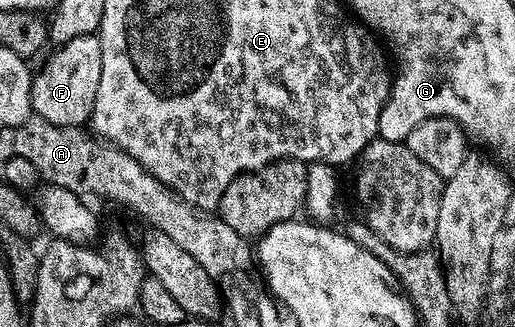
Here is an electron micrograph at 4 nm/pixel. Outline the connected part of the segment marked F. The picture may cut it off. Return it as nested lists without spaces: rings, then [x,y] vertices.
[[[95,34],[80,35],[68,43],[57,46],[54,54],[42,65],[42,70],[33,74],[30,83],[30,108],[33,116],[44,119],[48,123],[56,123],[60,127],[82,127],[87,124],[92,115],[92,107],[96,103],[96,90],[100,88],[100,67],[102,52]]]

